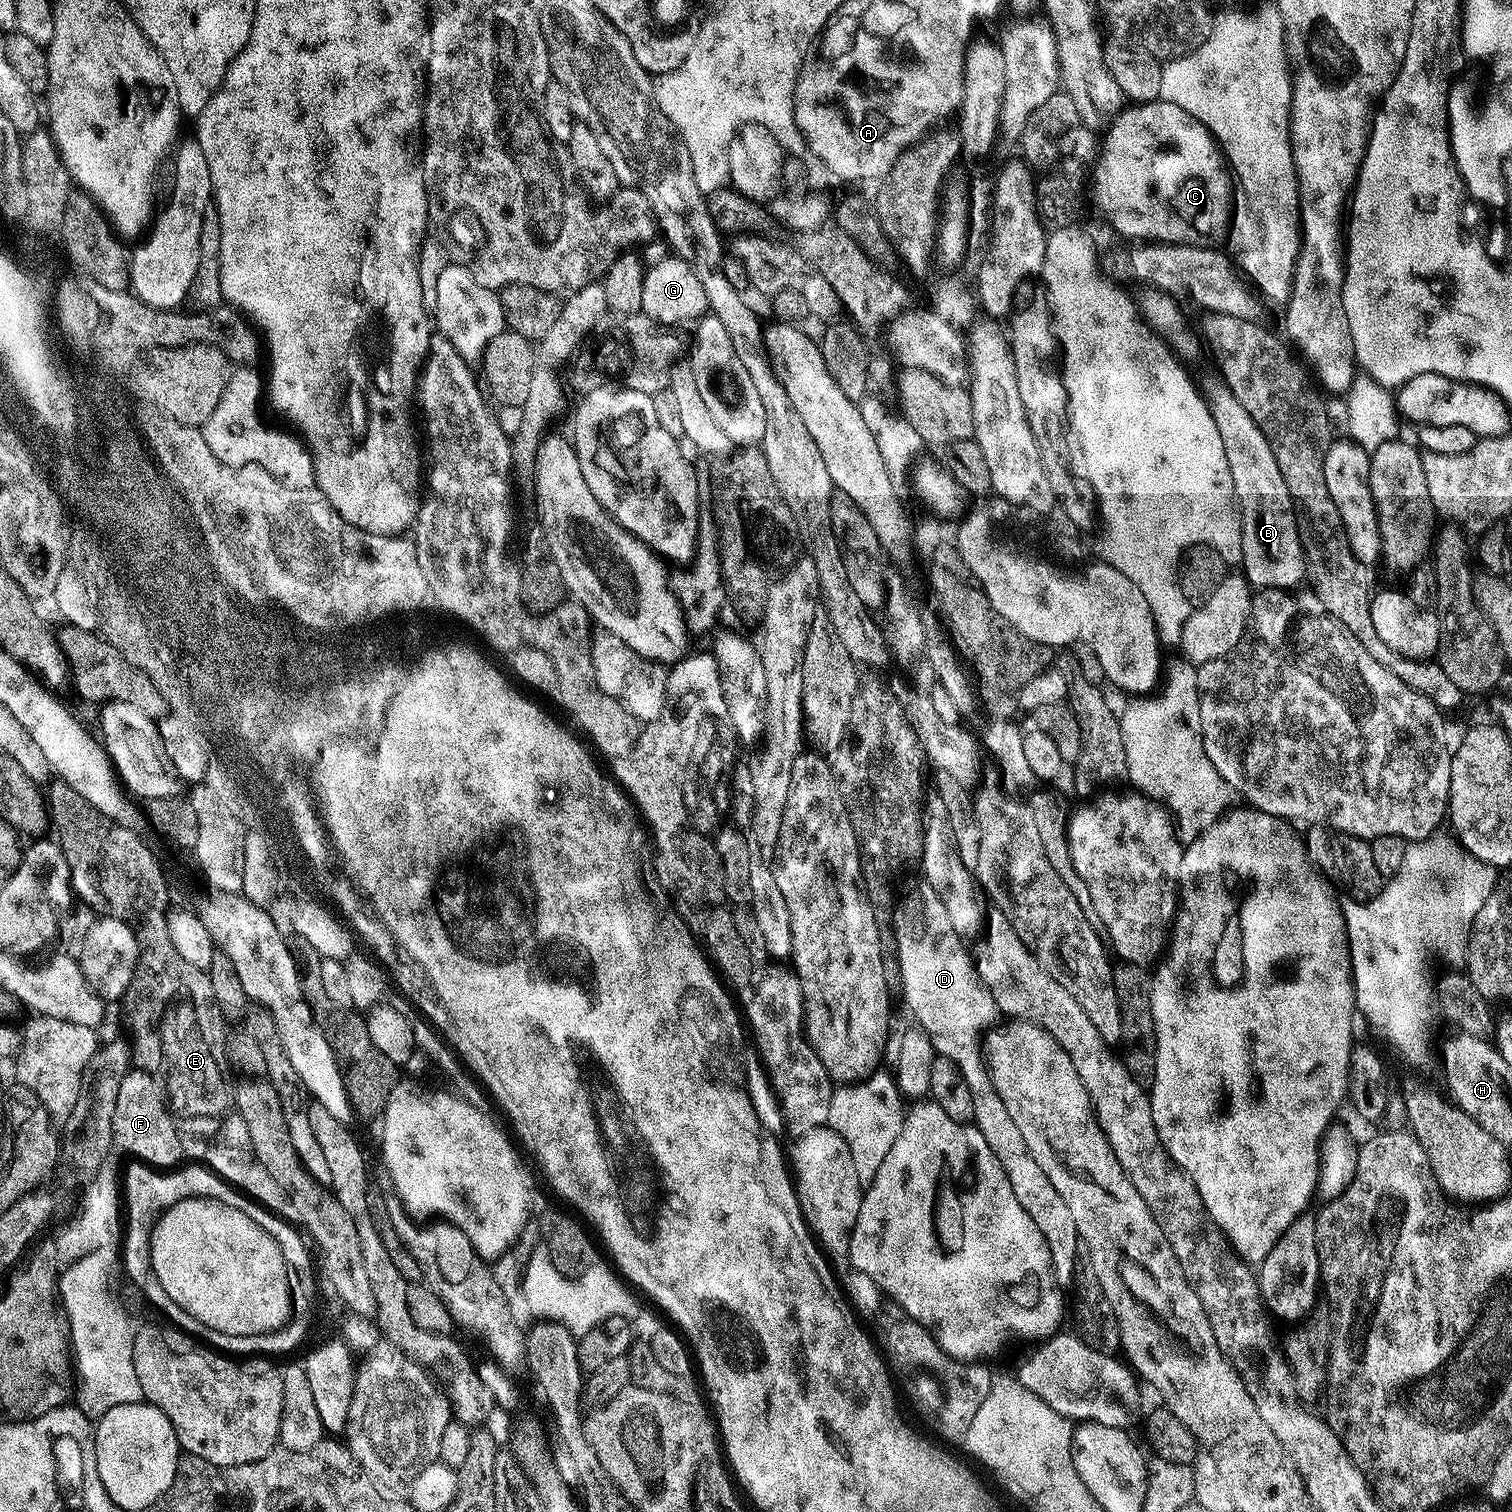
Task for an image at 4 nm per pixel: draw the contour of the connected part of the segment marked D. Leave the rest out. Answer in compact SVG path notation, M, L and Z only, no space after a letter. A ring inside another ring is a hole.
M927 886L921 888L921 892L906 897L904 905L901 908L899 905L894 912L894 929L896 928L894 959L900 965L899 987L904 987L904 1000L908 1003L913 1018L916 1019L913 1021L930 1038L935 1055L946 1057L960 1070L966 1087L970 1090L970 1099L974 1102L971 1123L982 1134L982 1138L986 1138L986 1146L994 1150L994 1158L1002 1162L1002 1170L1006 1170L1006 1178L1010 1182L1010 1190L1014 1190L1014 1198L1018 1198L1022 1210L1030 1214L1034 1226L1038 1226L1038 1231L1042 1233L1042 1238L1050 1250L1050 1262L1056 1285L1062 1290L1071 1289L1072 1280L1076 1277L1076 1258L1082 1252L1080 1235L1074 1226L1074 1218L1070 1215L1066 1202L1062 1202L1062 1194L1054 1190L1050 1178L1046 1178L1046 1173L1038 1166L1038 1162L1034 1162L1034 1154L1030 1154L1030 1146L1026 1146L1018 1126L1014 1126L1010 1113L1006 1111L1006 1106L1002 1106L1002 1098L998 1098L998 1090L994 1090L986 1057L982 1051L982 1037L997 1023L996 1003L988 993L988 988L981 983L973 957L968 957L968 952L964 949L965 941L954 930L954 922L950 922L950 914L946 906L942 906L933 888Z

